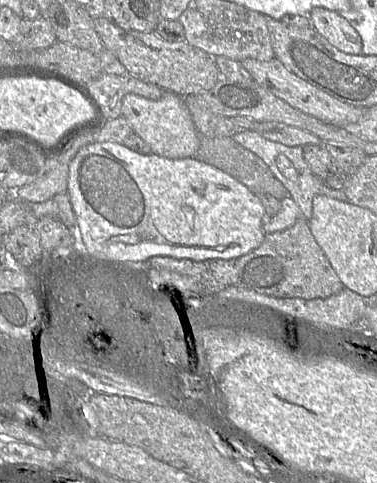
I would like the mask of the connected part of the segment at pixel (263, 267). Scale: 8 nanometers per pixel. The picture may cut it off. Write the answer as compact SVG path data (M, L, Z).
M302 216L291 227L266 234L258 248L235 260L234 286L278 298L303 299L328 298L345 288Z

